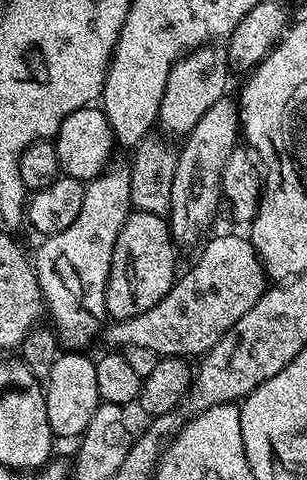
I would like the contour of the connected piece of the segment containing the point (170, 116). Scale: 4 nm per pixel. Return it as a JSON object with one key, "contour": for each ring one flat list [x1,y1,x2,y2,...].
{"contour":[[200,47,184,53,175,66,169,71,169,79,165,83,165,95,159,108,158,128,164,134,179,133,186,135,197,127,197,121,225,96,227,90,227,50,223,47]]}

